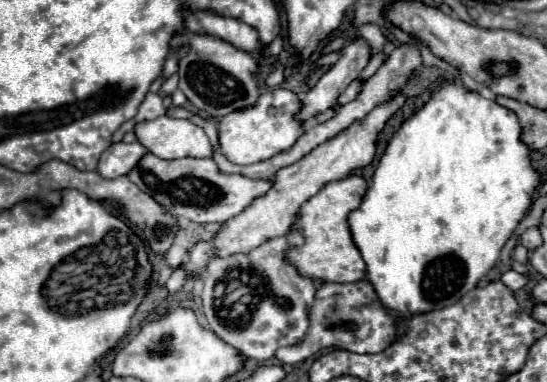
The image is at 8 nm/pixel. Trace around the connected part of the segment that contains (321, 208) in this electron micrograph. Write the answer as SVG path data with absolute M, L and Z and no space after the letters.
M349 175L341 181L327 183L315 197L311 197L303 205L303 215L297 219L293 227L303 231L305 243L301 247L293 247L287 253L287 259L299 267L301 275L319 281L339 281L339 283L365 279L365 261L357 245L353 243L351 229L347 223L349 213L361 205L365 191L367 181L361 175Z

